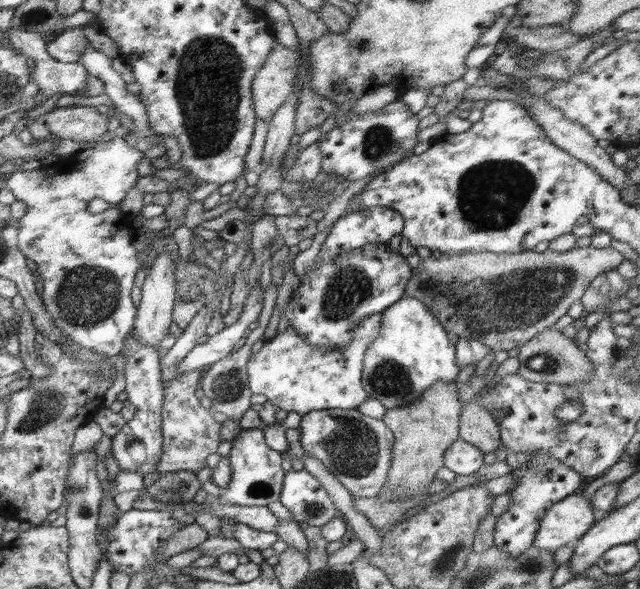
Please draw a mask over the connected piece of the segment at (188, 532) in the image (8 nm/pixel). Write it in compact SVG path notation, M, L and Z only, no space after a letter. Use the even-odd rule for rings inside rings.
M195 522L191 525L181 526L177 530L177 533L165 543L165 547L157 552L157 555L160 555L160 561L154 561L152 567L155 564L164 563L173 555L179 555L185 551L197 548L197 546L201 545L209 537L208 532Z

